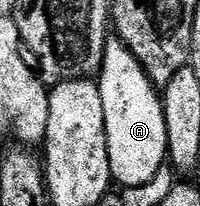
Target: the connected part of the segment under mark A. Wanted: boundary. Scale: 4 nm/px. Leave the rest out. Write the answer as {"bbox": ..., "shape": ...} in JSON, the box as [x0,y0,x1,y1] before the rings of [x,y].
{"bbox":[96,38,168,189],"shape":[[[117,38],[107,39],[102,71],[96,83],[104,102],[104,126],[113,183],[120,184],[123,189],[144,187],[156,178],[168,160],[168,130],[165,128],[163,101],[138,59]]]}

